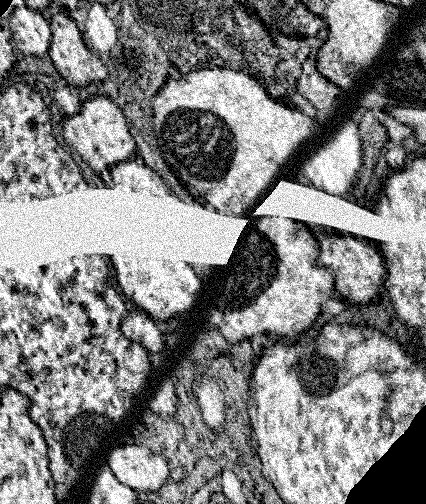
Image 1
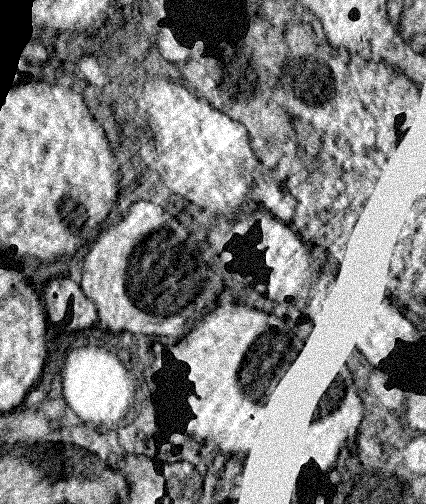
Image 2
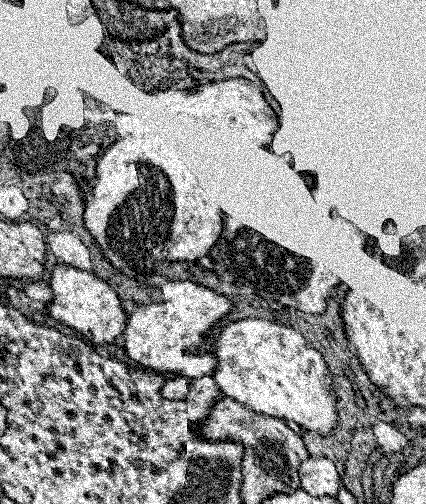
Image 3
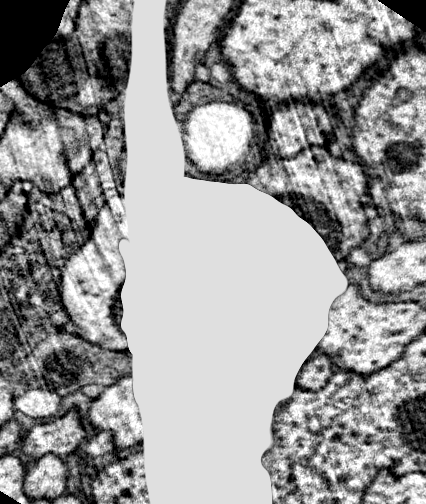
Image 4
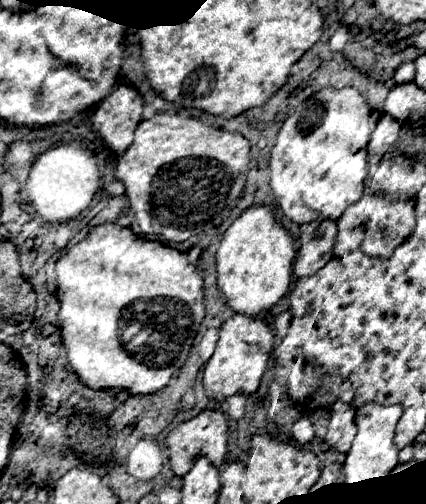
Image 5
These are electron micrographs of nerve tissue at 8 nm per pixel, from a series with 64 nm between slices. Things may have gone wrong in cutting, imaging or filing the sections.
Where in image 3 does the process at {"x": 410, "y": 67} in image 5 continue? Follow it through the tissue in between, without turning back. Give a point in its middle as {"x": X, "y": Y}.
{"x": 346, "y": 499}

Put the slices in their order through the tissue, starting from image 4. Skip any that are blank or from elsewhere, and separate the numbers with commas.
4, 1, 3, 2, 5

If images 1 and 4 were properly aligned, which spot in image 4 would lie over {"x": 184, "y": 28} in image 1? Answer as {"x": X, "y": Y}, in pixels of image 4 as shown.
{"x": 17, "y": 316}

